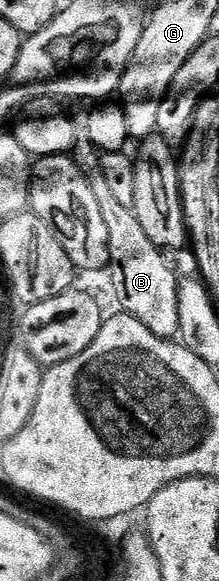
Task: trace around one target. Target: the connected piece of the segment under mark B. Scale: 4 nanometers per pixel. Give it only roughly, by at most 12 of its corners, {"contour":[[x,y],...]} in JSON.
{"contour":[[86,135],[72,152],[101,208],[125,313],[179,334],[179,278],[115,200]]}

